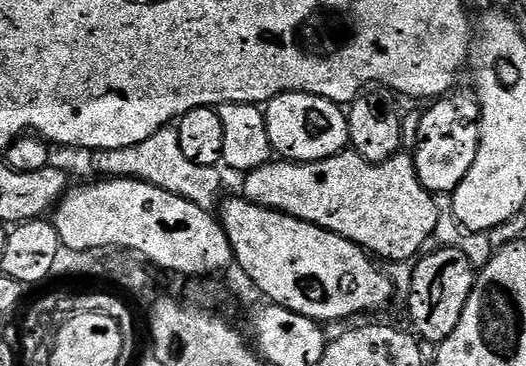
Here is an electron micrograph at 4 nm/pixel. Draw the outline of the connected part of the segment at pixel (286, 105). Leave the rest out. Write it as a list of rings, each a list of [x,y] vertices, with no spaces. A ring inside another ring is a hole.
[[[282,91],[265,104],[267,136],[272,152],[293,163],[316,163],[348,150],[351,138],[347,111],[325,97],[304,91]]]

